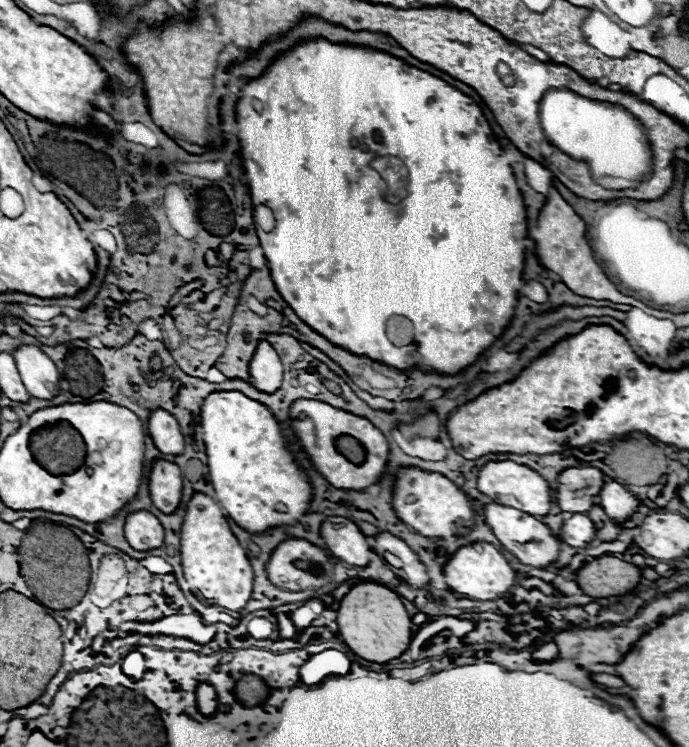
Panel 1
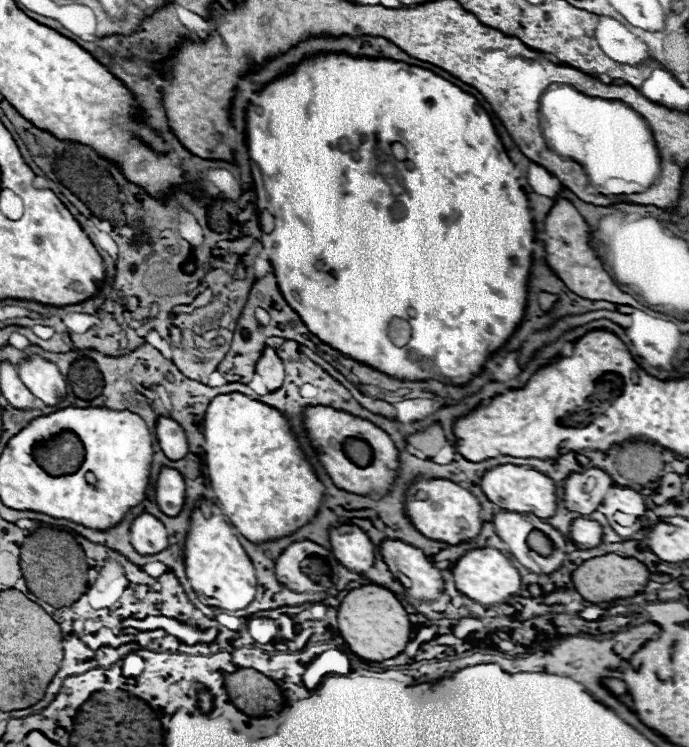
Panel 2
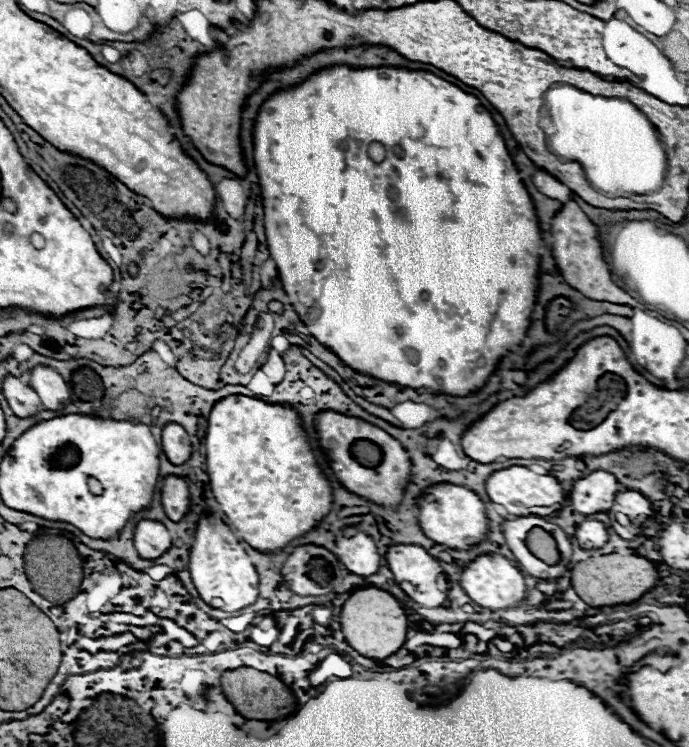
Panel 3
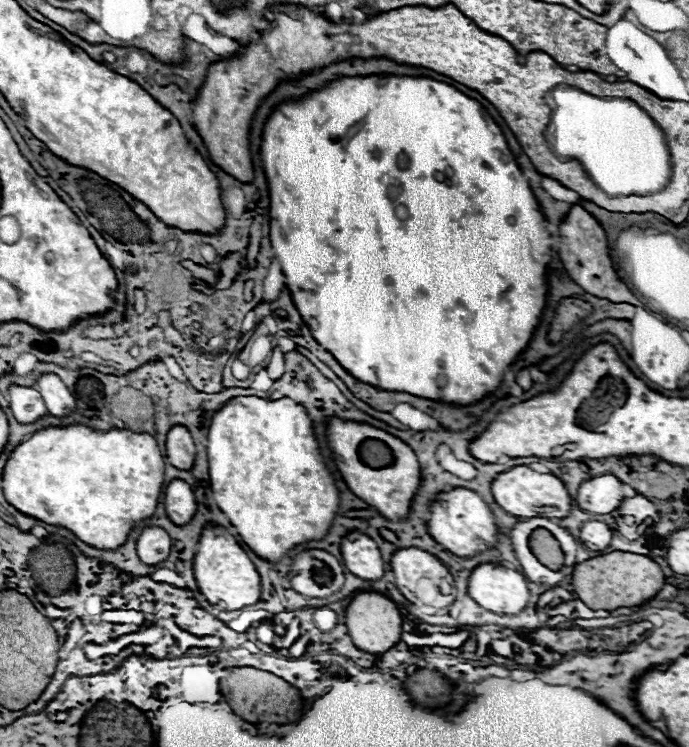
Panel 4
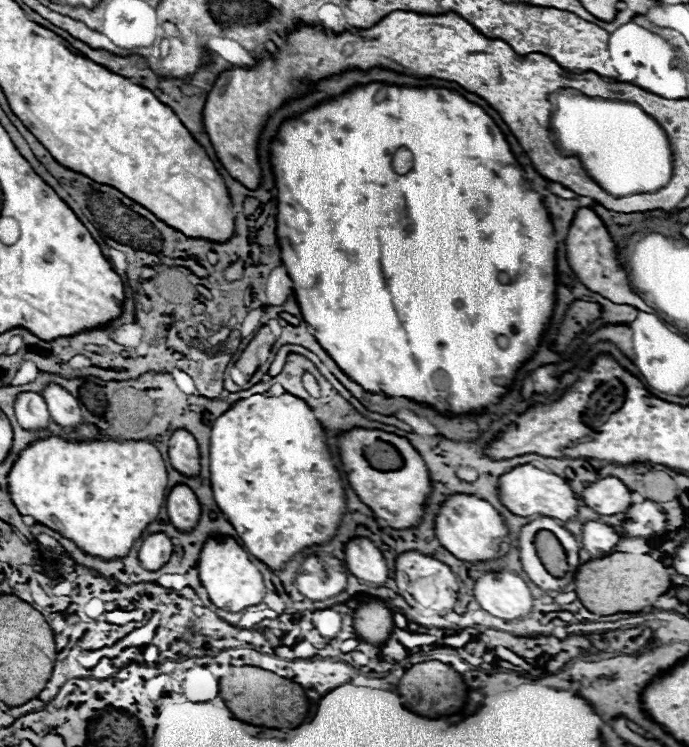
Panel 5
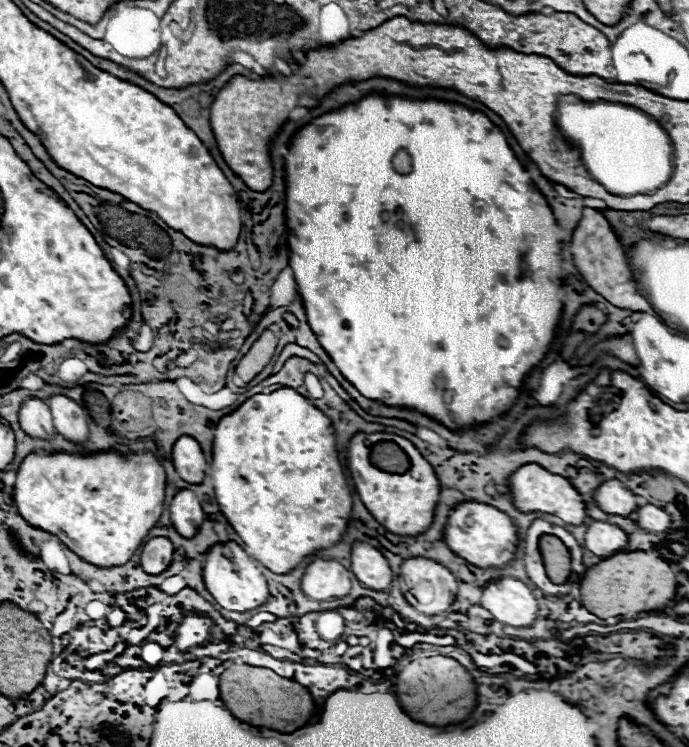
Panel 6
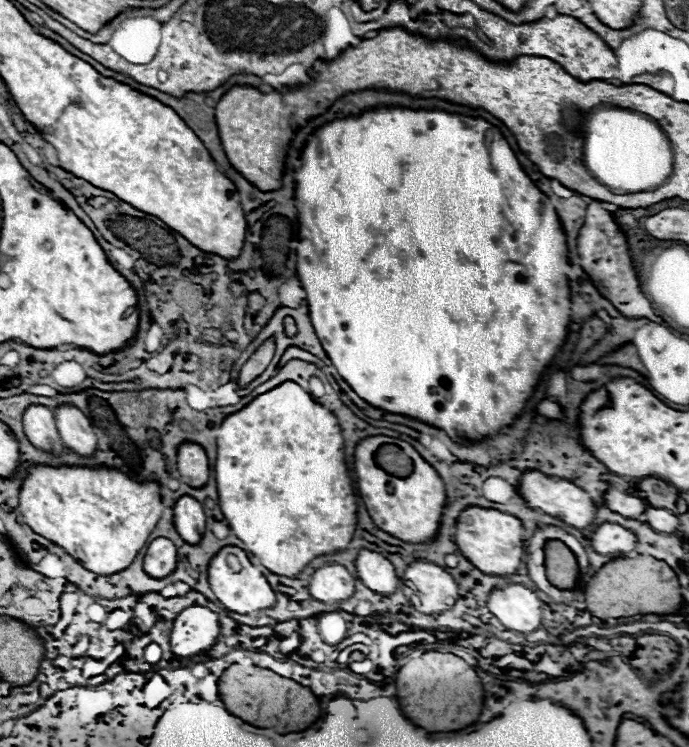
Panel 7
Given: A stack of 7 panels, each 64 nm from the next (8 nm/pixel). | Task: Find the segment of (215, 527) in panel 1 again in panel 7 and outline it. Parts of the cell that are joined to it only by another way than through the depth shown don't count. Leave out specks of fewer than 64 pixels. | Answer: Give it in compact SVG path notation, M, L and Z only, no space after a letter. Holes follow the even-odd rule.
M224 546L224 550L220 550L216 558L212 558L212 566L208 568L208 582L220 604L230 612L254 614L258 610L276 606L276 592L262 576L262 572L248 560L246 552L236 546Z

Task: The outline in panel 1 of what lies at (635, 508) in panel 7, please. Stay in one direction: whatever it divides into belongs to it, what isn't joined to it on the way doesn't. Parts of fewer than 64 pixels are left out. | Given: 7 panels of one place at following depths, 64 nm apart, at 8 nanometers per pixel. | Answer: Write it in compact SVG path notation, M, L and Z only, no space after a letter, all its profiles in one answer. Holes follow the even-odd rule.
M568 468L568 470L564 470L560 474L558 488L556 488L556 494L558 494L556 502L564 512L580 512L580 514L584 514L594 506L592 496L598 496L604 484L606 484L604 474L598 468Z

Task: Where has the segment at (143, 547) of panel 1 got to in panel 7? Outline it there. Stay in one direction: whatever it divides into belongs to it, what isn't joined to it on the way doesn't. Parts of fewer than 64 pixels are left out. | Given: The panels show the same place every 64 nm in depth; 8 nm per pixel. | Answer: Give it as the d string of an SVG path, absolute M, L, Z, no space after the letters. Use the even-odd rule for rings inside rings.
M156 538L148 544L144 556L144 570L152 578L166 578L176 570L178 552L176 546L168 538Z

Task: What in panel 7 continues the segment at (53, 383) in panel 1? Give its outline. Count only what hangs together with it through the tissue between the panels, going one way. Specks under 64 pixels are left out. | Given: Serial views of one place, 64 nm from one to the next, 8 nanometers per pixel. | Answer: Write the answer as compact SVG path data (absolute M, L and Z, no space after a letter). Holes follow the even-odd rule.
M60 406L54 412L64 446L82 458L90 458L98 448L98 442L94 442L96 436L90 420L74 406Z

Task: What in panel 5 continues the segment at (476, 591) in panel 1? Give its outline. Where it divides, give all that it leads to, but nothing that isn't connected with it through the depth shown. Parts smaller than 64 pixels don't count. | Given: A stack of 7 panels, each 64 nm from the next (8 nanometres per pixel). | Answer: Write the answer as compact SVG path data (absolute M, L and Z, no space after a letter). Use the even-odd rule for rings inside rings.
M488 572L474 588L480 606L506 622L530 616L534 598L526 582L512 572Z

